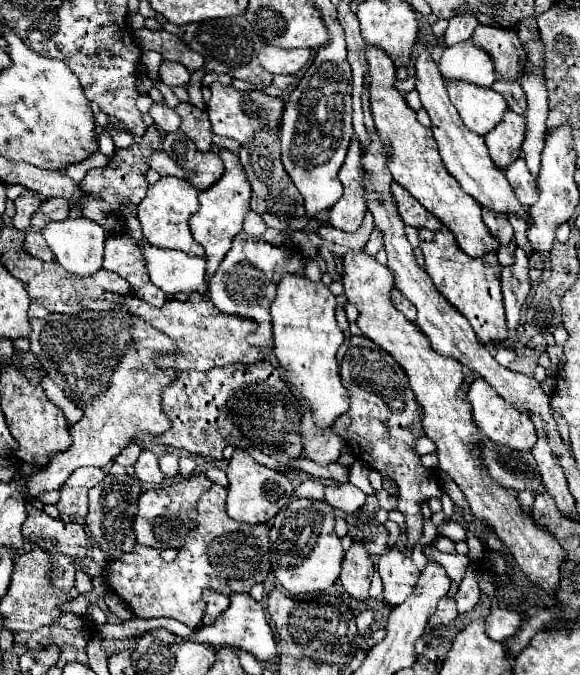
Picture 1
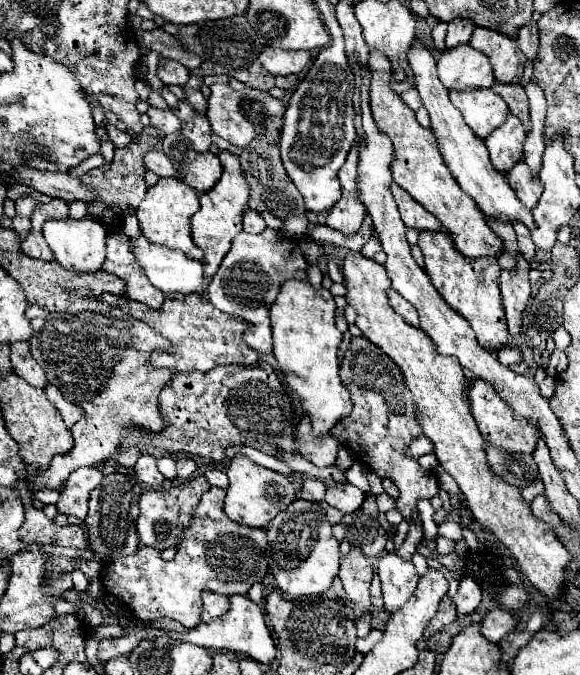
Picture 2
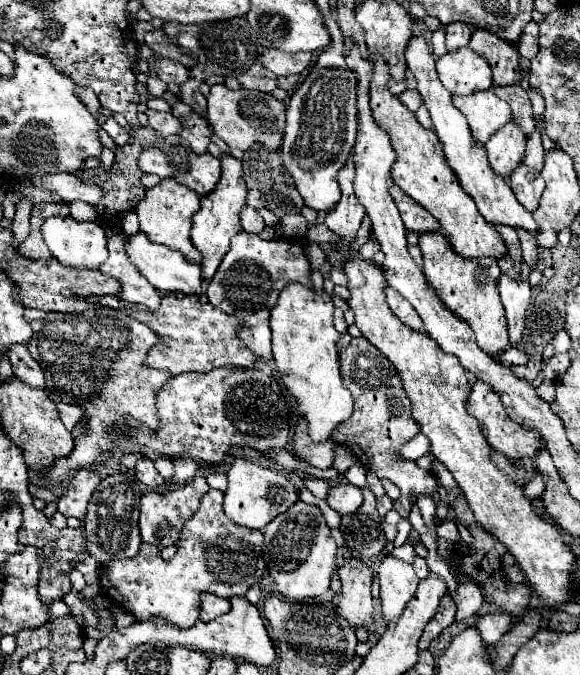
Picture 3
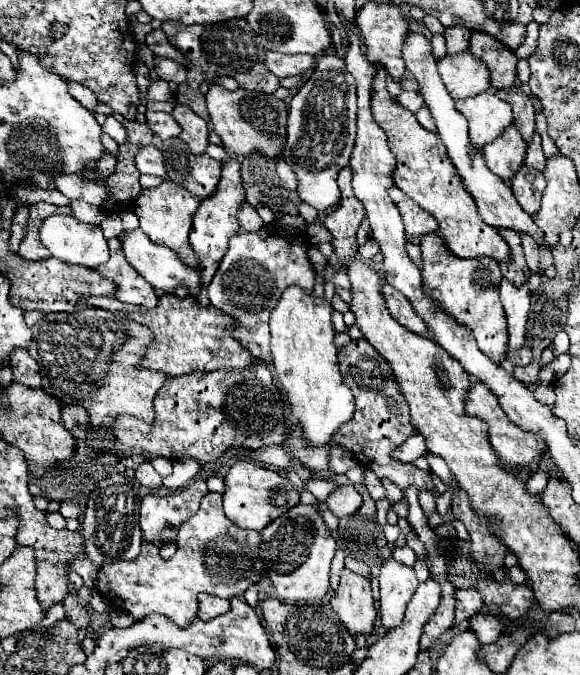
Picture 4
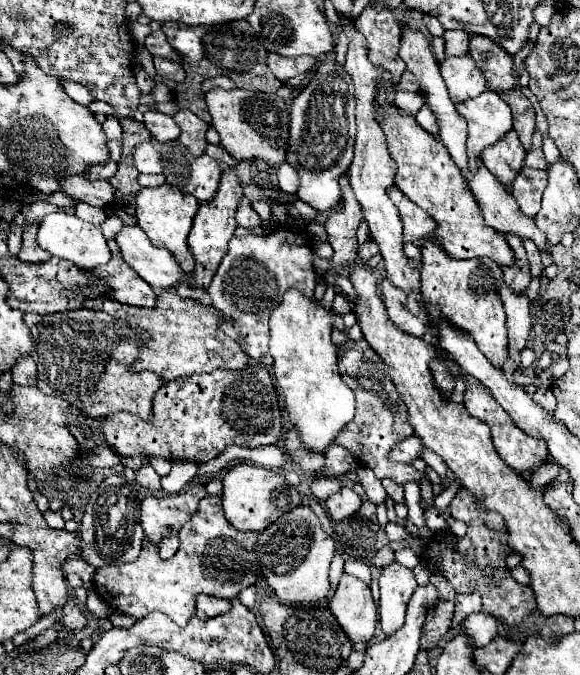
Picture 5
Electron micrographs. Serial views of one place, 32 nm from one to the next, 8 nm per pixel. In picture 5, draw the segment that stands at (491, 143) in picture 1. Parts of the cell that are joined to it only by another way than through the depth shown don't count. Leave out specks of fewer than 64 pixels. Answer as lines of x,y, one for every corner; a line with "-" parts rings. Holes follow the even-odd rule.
514,128
506,132
504,138
500,138
496,144
488,146
482,152
482,160
486,168
492,170
492,174
498,176
498,180
506,186
510,186
512,180
516,178
516,172
520,172
524,158
526,158
526,150

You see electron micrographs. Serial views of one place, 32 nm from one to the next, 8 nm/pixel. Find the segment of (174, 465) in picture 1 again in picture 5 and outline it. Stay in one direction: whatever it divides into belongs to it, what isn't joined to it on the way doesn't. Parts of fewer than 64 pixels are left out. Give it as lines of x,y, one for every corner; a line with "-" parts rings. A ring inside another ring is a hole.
150,458
148,462
152,464
152,468
154,468
160,476
168,476
170,470
172,470
172,462
170,462
170,460
164,460
164,458

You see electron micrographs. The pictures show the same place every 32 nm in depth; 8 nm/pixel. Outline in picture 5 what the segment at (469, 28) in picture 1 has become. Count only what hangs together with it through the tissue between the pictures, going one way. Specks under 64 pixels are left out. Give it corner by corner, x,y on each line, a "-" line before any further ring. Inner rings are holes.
446,30
446,56
462,56
468,52
468,38
470,34
466,30

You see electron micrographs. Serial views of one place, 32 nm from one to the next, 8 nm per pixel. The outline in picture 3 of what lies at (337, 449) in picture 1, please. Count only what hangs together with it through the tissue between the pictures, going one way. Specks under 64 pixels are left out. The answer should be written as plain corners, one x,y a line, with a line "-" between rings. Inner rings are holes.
298,420
298,424
294,426
294,434
292,434
292,442
294,442
294,454
306,462
310,462
316,468
328,468
334,462
334,448
336,442
332,438
322,440
322,442
314,442
308,434
308,424
306,420

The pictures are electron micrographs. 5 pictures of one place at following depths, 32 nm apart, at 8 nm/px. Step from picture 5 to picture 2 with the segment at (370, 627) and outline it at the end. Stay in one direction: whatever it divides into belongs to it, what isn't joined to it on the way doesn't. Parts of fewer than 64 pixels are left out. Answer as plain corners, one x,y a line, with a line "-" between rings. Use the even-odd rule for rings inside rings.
350,548
340,566
340,580
346,590
346,616
350,620
360,618
372,610
370,602
370,578
372,562
360,548

